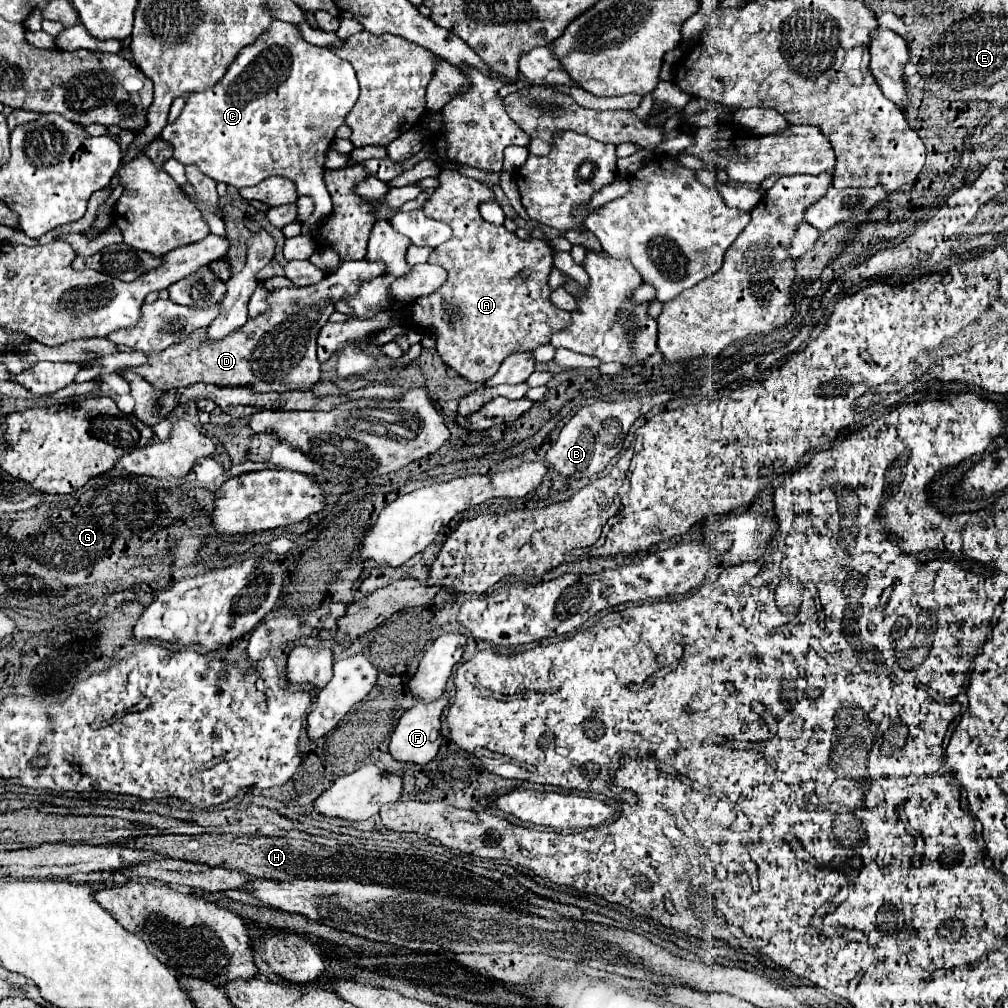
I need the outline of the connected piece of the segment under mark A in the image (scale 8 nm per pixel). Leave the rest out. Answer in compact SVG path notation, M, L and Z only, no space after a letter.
M442 169L442 185L424 203L424 213L452 227L452 237L438 245L428 263L438 263L448 271L446 283L430 293L428 297L418 297L414 303L402 307L406 321L422 327L418 331L430 331L436 337L436 349L446 365L458 371L464 379L474 383L488 381L500 367L500 363L514 351L534 351L538 345L550 343L556 331L568 327L572 317L550 303L548 275L554 267L552 247L542 239L532 238L522 241L516 233L508 231L504 225L492 225L480 217L480 203L492 201L494 194L484 183L468 179L458 171Z

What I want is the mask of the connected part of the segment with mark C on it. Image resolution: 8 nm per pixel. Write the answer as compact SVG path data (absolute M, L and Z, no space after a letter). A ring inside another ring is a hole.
M274 21L268 31L244 47L226 75L208 91L190 93L176 123L166 125L162 139L174 147L174 159L182 165L196 165L214 181L224 181L236 189L254 187L268 177L282 175L296 183L298 195L314 199L314 213L302 225L302 233L312 237L314 227L332 211L332 201L324 185L324 161L336 129L358 99L358 81L350 63L344 63L326 47L306 43L300 31L284 21Z

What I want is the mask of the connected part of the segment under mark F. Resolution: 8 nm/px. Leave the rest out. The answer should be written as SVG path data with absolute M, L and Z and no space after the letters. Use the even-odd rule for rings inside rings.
M440 697L440 699L432 701L432 703L422 703L422 701L418 701L412 709L408 709L408 711L400 717L400 721L398 721L398 725L396 725L396 729L394 729L392 737L390 737L388 753L390 753L396 761L402 761L402 763L416 763L416 765L426 765L426 763L430 763L430 761L438 755L438 749L440 749L440 741L442 741L442 739L440 739L442 711L444 711L446 705L448 705L446 697Z

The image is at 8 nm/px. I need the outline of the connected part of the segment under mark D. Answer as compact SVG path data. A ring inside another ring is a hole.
M346 261L340 269L330 273L324 281L310 287L284 287L272 291L272 311L268 315L258 315L256 319L248 319L248 323L232 335L224 339L206 339L202 333L190 335L184 343L174 343L166 351L148 355L148 363L144 367L130 367L124 371L132 371L146 379L160 391L170 391L178 387L188 387L194 383L212 383L218 387L248 387L254 393L286 393L286 391L310 391L320 379L320 361L316 357L316 337L320 329L328 323L328 317L336 311L336 303L348 295L348 291L356 291L360 283L368 279L376 279L376 275L384 275L384 263L368 263L362 261Z

